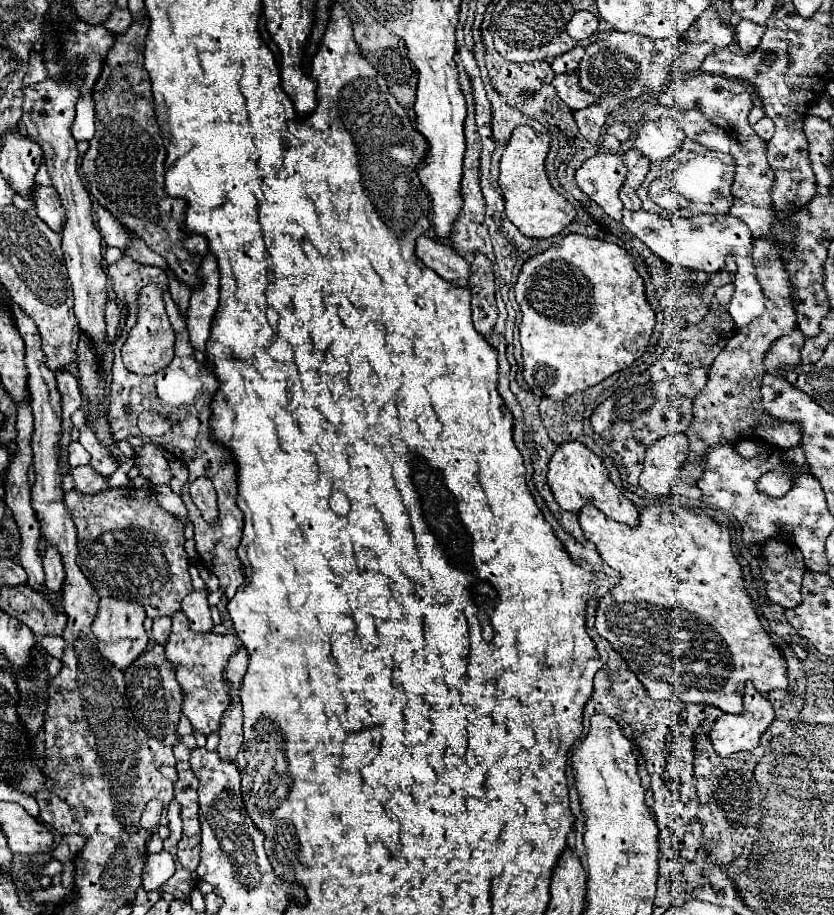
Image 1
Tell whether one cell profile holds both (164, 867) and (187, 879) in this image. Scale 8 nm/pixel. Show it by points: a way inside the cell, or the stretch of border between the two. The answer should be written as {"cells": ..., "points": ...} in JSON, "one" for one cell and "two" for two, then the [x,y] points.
{"cells":"two","points":[[161,891],[161,888],[165,884],[165,881],[168,881],[175,874],[175,861]]}

